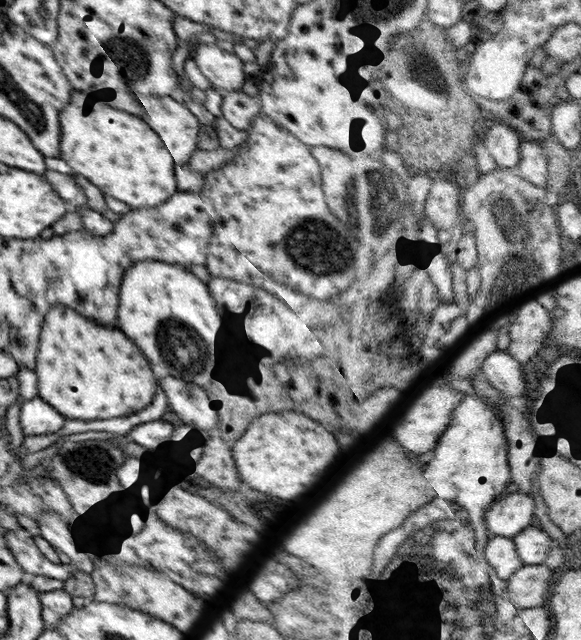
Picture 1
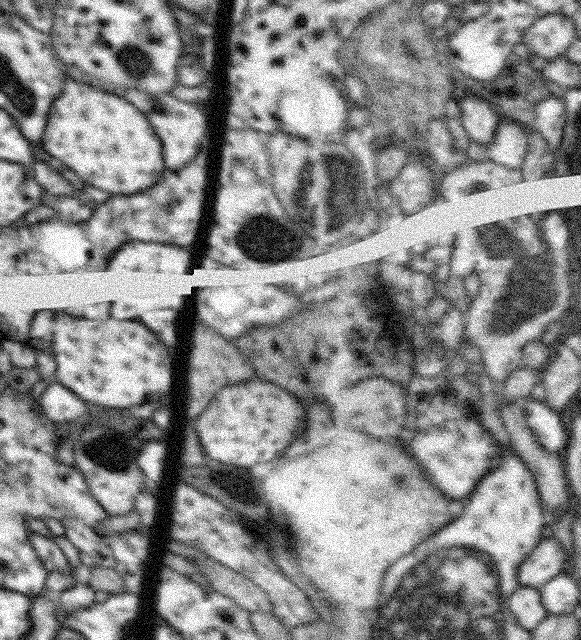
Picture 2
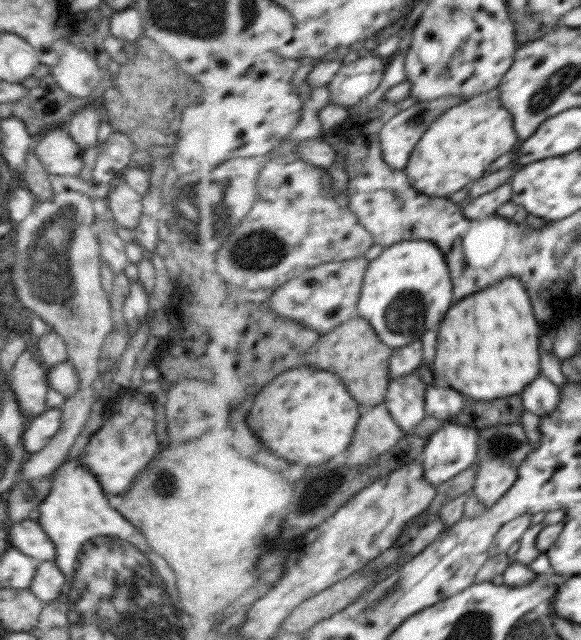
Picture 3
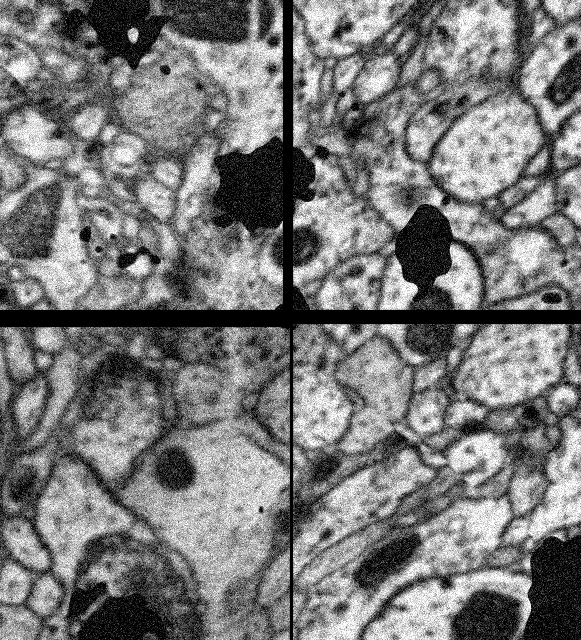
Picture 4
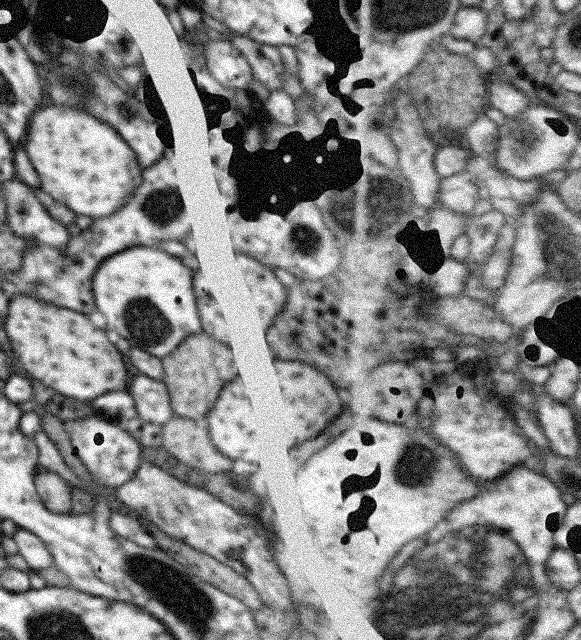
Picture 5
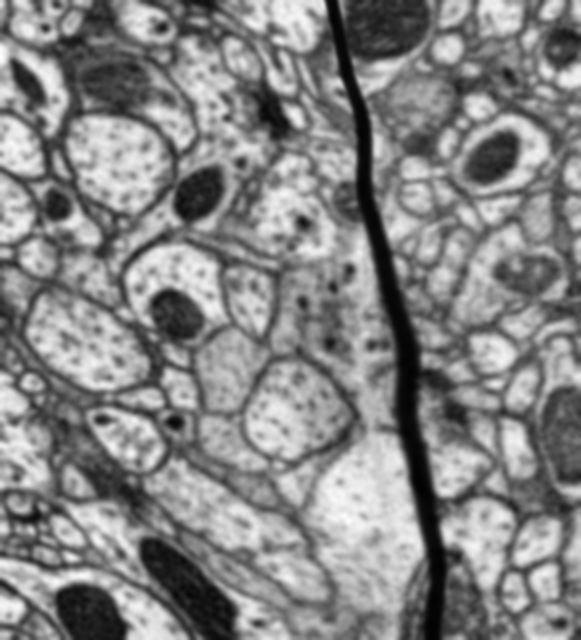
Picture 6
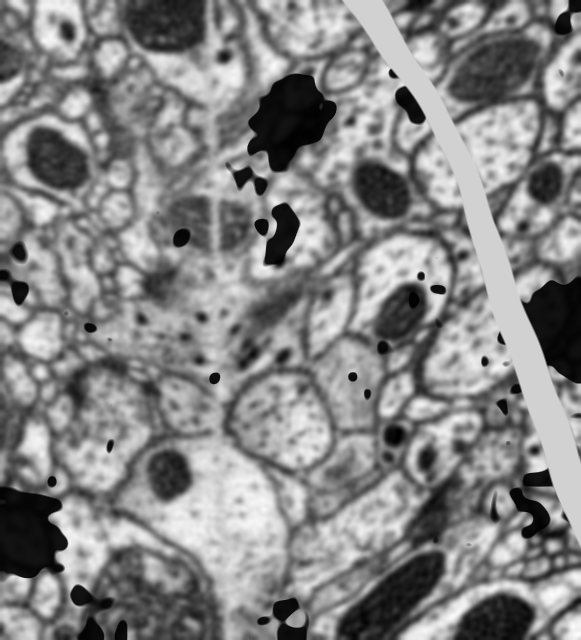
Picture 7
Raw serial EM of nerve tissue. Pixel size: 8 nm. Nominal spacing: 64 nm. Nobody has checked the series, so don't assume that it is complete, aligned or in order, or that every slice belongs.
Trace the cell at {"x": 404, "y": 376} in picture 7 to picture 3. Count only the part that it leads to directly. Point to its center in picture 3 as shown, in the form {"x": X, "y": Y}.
{"x": 404, "y": 398}

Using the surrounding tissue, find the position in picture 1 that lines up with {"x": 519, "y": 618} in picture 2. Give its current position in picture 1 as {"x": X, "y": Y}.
{"x": 495, "y": 566}

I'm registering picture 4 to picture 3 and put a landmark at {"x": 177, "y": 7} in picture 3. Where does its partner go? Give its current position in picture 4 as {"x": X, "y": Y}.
{"x": 201, "y": 7}

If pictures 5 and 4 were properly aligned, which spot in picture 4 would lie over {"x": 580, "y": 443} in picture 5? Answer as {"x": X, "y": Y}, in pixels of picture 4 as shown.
{"x": 9, "y": 438}

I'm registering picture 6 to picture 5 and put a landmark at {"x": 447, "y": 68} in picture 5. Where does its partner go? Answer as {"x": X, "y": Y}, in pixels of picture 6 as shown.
{"x": 421, "y": 87}

